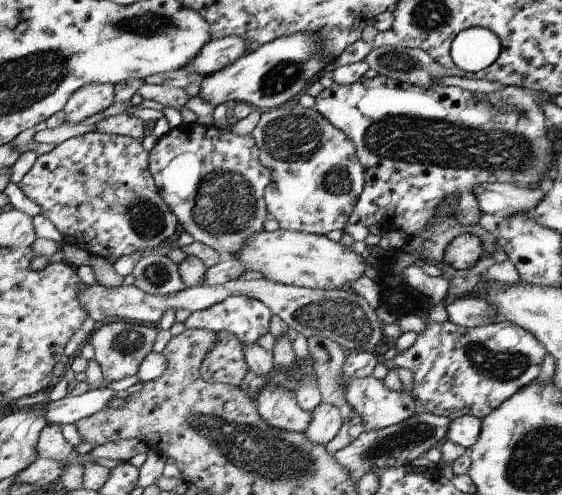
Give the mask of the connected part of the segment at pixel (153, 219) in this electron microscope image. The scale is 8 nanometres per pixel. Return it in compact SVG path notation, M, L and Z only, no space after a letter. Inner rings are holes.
M91 131L80 136L75 136L61 143L58 143L51 151L38 155L31 168L23 175L22 179L16 183L21 193L37 204L41 215L53 223L53 227L59 231L64 238L64 241L71 241L77 247L85 250L90 256L99 256L105 258L110 264L113 264L118 257L122 255L131 255L135 251L153 247L159 243L171 241L178 234L178 221L171 213L171 210L165 205L163 199L156 190L151 172L148 170L148 152L143 150L141 146L142 138L133 139L120 135L100 134L99 132Z

